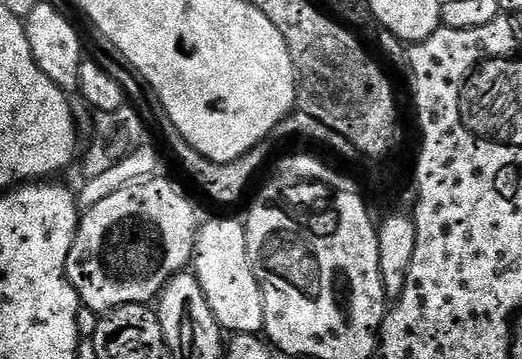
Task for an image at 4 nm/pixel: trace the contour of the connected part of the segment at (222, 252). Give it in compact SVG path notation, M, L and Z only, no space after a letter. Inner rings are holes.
M240 218L202 222L193 253L192 274L197 276L203 289L203 297L207 297L207 305L211 313L215 313L215 321L222 332L233 335L261 335L265 330L263 293L247 257L244 222Z

